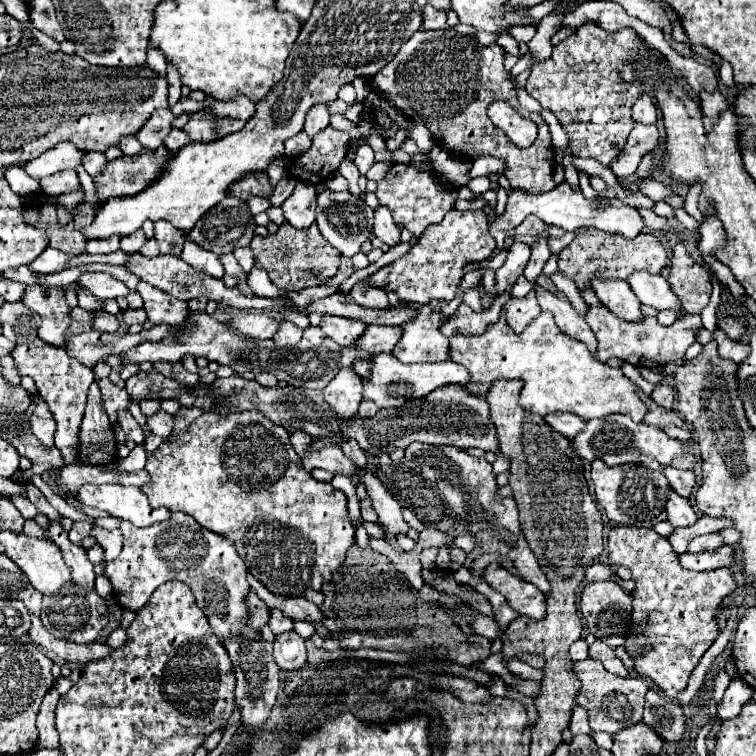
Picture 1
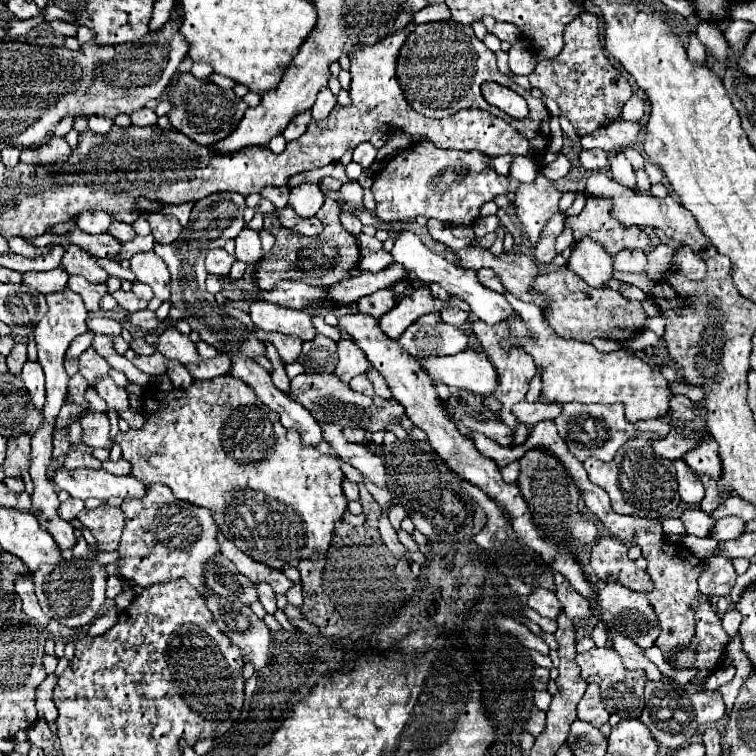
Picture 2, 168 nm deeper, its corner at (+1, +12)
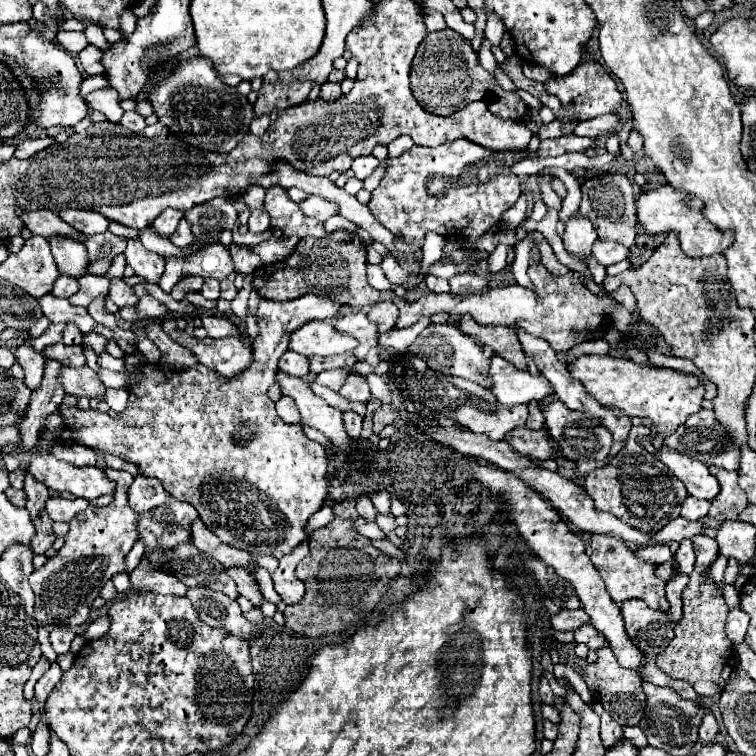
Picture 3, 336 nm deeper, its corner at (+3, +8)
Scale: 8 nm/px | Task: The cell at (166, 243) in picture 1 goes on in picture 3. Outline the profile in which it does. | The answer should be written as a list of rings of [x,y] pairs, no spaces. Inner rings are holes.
[[[169,208],[169,210],[165,210],[165,212],[153,222],[153,226],[155,226],[155,230],[157,230],[159,234],[171,236],[171,234],[175,232],[175,228],[177,228],[177,224],[179,224],[181,218],[183,218],[183,212]]]

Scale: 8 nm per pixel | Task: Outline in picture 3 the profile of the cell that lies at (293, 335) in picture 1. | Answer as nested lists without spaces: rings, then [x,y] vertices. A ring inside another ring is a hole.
[[[287,350],[285,356],[279,360],[279,370],[283,370],[285,374],[291,376],[307,376],[309,374],[309,360],[297,352]]]

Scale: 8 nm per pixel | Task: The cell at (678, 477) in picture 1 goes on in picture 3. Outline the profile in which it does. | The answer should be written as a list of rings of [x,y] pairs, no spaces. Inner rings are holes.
[[[687,496],[683,506],[681,506],[681,516],[687,520],[701,520],[707,516],[711,502],[703,502],[703,500],[695,500],[693,496]]]

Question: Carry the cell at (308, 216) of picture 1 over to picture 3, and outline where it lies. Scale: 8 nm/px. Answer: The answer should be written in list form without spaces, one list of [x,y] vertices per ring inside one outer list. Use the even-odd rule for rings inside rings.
[[[309,196],[305,202],[301,202],[301,210],[303,210],[305,216],[317,218],[321,222],[339,214],[339,206],[335,202],[329,202],[329,200],[321,198],[321,196]]]

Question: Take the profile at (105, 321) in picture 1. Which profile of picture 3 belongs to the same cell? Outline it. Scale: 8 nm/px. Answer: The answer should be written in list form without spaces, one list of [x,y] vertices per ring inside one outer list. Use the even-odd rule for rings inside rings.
[[[167,318],[161,326],[177,344],[191,350],[203,366],[213,368],[221,376],[231,378],[251,364],[251,348],[241,340],[241,332],[239,336],[225,336],[219,340],[215,338],[199,340],[193,334],[179,330],[175,326],[175,320],[171,318]]]

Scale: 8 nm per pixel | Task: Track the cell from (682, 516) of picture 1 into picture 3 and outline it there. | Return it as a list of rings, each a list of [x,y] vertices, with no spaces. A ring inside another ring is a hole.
[[[699,534],[693,538],[695,542],[695,570],[689,574],[689,584],[683,590],[683,616],[675,626],[675,638],[665,648],[663,654],[657,656],[657,666],[671,678],[687,680],[695,688],[699,696],[711,698],[723,692],[729,674],[735,670],[735,650],[725,634],[725,618],[727,618],[727,604],[723,598],[721,588],[707,578],[707,568],[717,560],[719,550],[713,538]]]

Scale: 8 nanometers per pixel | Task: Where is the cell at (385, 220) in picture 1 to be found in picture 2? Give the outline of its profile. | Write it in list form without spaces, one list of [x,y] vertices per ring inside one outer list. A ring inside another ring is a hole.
[[[407,230],[399,232],[397,238],[395,238],[395,244],[393,244],[391,254],[393,254],[395,262],[403,264],[403,266],[405,266],[409,272],[413,272],[421,282],[425,282],[425,284],[433,284],[433,282],[439,284],[439,282],[441,282],[443,288],[445,288],[451,296],[457,296],[459,300],[465,300],[465,302],[469,304],[471,312],[473,312],[477,318],[481,318],[483,322],[495,324],[495,322],[499,322],[499,320],[513,318],[513,320],[511,320],[511,334],[513,334],[513,336],[529,336],[527,326],[523,324],[523,320],[517,318],[517,312],[511,308],[511,304],[505,300],[503,294],[485,288],[485,286],[477,280],[477,272],[473,272],[473,270],[463,270],[463,268],[459,268],[459,266],[447,262],[447,260],[441,258],[439,254],[431,252],[429,248],[425,248],[423,242],[421,242],[413,232],[407,232]]]

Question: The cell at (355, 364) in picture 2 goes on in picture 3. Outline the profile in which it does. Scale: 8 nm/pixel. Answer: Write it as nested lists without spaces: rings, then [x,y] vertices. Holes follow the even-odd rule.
[[[363,312],[345,314],[343,318],[337,318],[335,328],[359,340],[359,346],[353,350],[359,362],[367,362],[371,366],[379,364],[379,330],[375,328],[375,324],[371,324],[367,314]]]

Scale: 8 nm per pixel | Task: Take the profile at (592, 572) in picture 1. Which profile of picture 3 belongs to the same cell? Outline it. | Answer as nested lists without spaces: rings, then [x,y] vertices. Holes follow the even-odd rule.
[[[597,536],[593,540],[593,546],[599,546],[599,548],[593,550],[591,562],[599,570],[603,582],[607,586],[607,592],[611,594],[611,598],[617,604],[621,604],[623,600],[639,598],[639,600],[645,600],[647,606],[653,608],[653,610],[661,610],[661,612],[669,610],[669,602],[665,598],[665,584],[667,584],[667,580],[663,580],[663,578],[659,578],[655,574],[655,568],[657,568],[655,562],[647,562],[647,560],[637,558],[633,548],[627,548],[629,544],[625,540],[619,540],[619,538]]]

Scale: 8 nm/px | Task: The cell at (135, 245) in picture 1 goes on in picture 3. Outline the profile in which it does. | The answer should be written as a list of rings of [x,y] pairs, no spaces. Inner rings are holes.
[[[111,232],[87,236],[85,248],[87,248],[87,258],[91,260],[91,264],[87,266],[87,274],[105,276],[113,264],[113,258],[117,254],[121,254],[125,250],[125,246],[127,246],[127,240],[111,234]]]

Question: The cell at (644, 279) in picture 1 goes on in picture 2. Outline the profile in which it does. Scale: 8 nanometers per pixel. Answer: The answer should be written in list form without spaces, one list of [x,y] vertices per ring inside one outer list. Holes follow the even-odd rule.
[[[623,250],[613,256],[613,266],[619,272],[635,272],[635,274],[645,274],[647,266],[647,254],[641,250]]]

